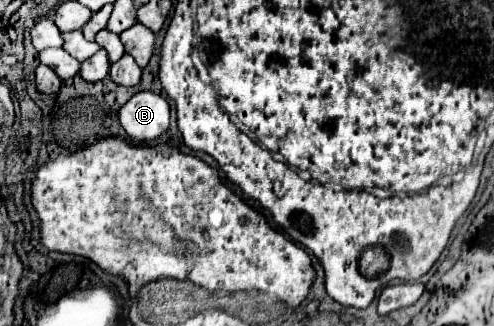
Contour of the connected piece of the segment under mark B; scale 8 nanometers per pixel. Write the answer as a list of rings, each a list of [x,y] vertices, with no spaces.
[[[138,92],[120,108],[120,124],[138,144],[160,138],[168,130],[170,106],[154,92]]]

